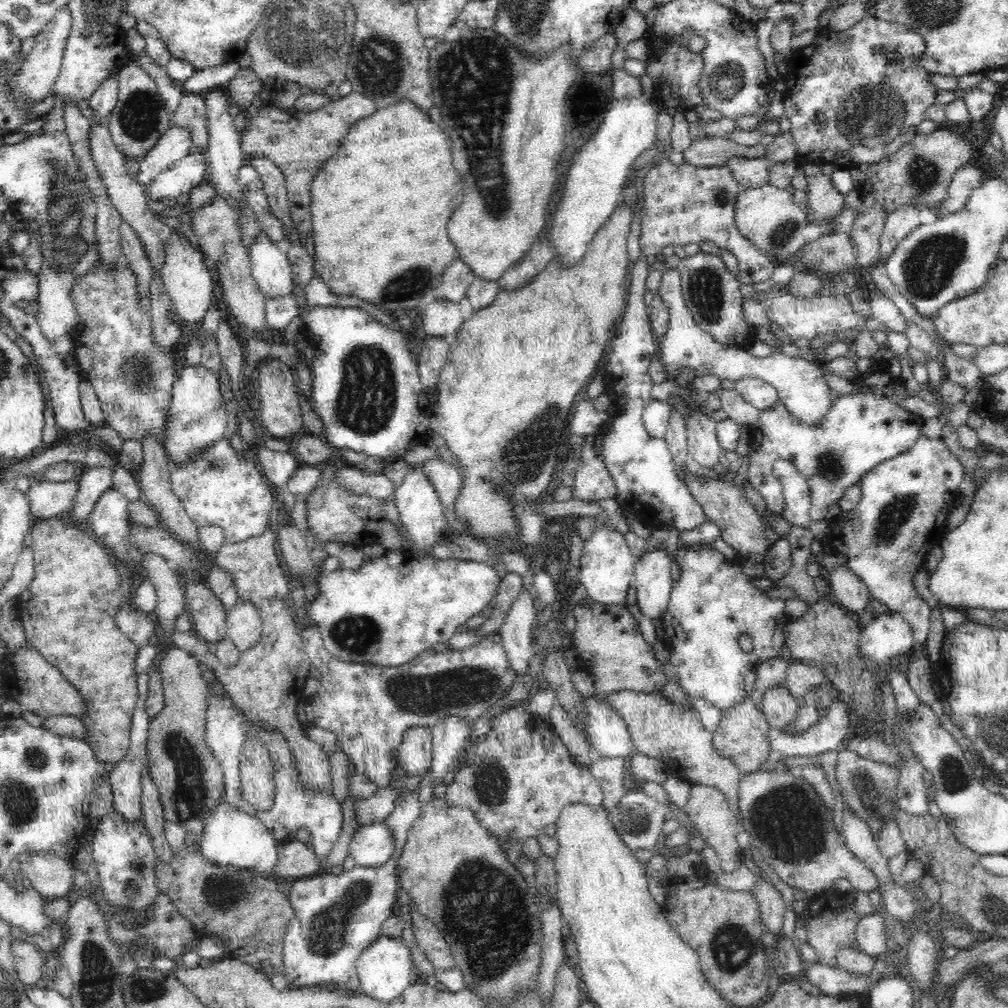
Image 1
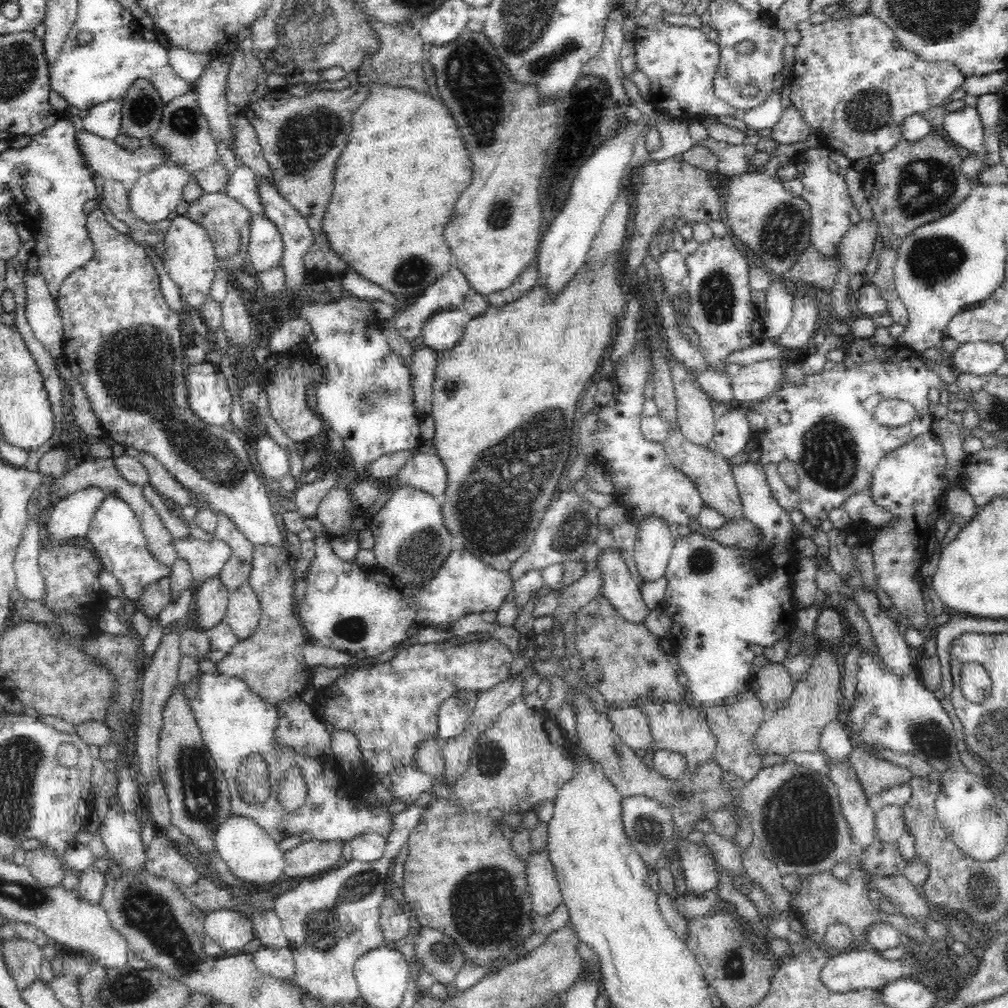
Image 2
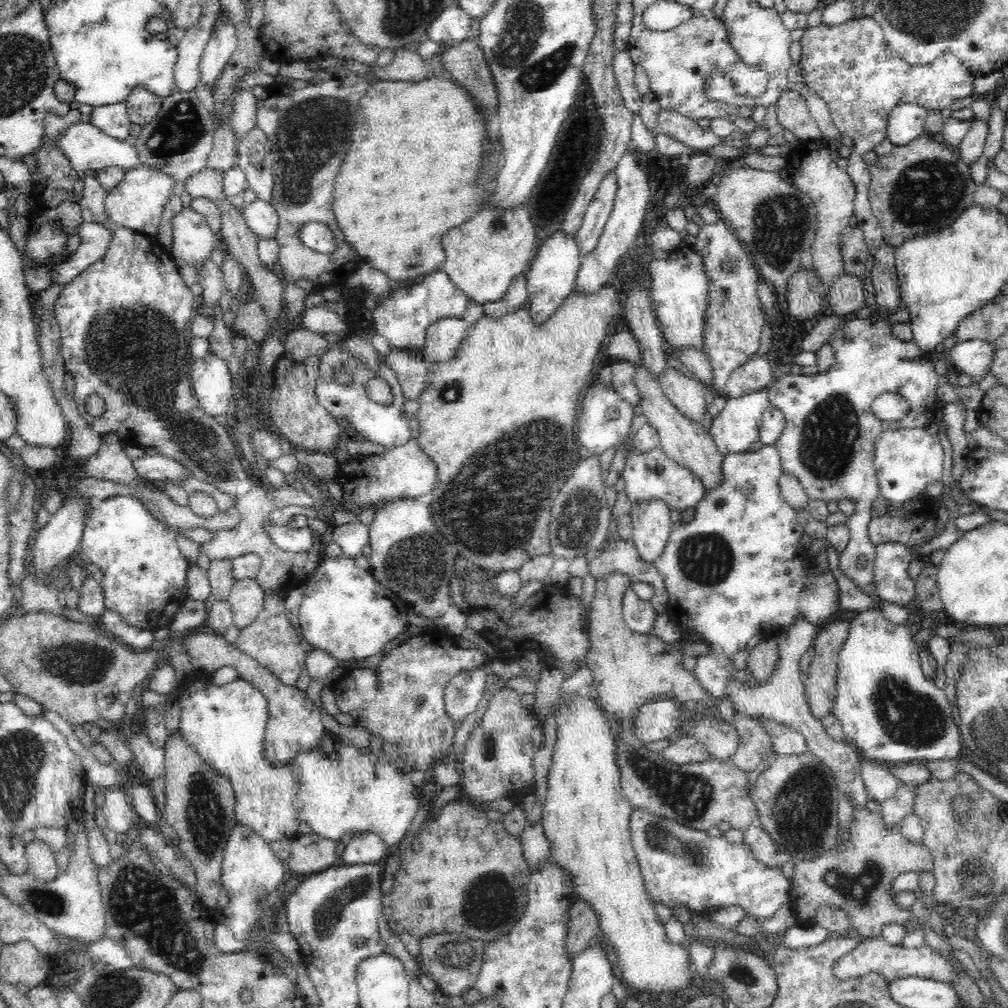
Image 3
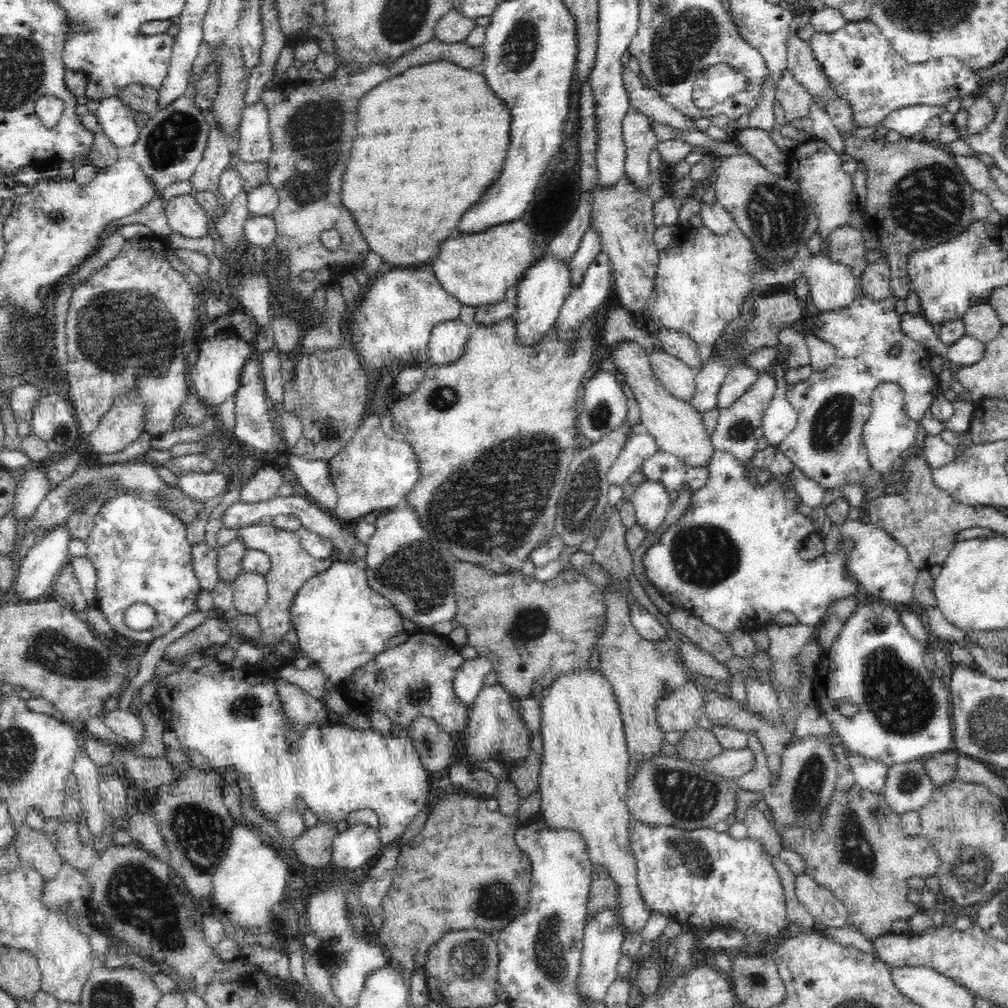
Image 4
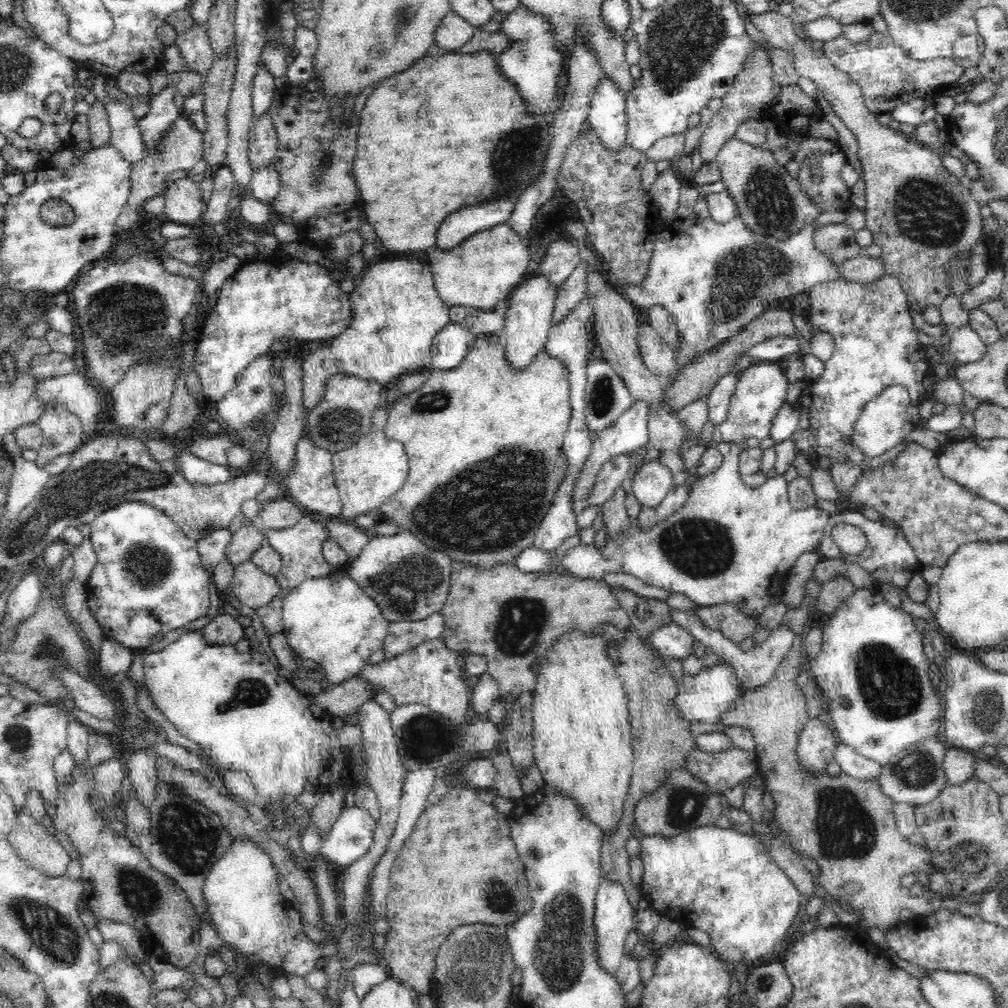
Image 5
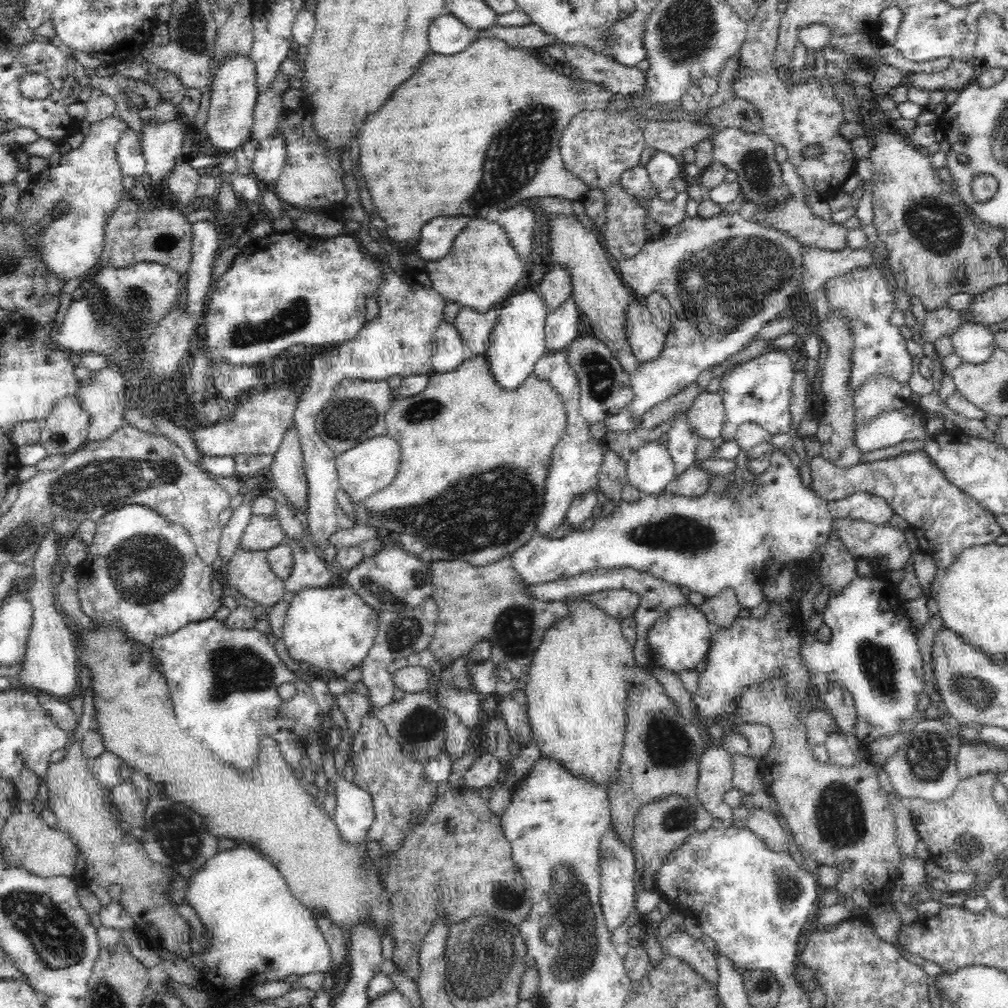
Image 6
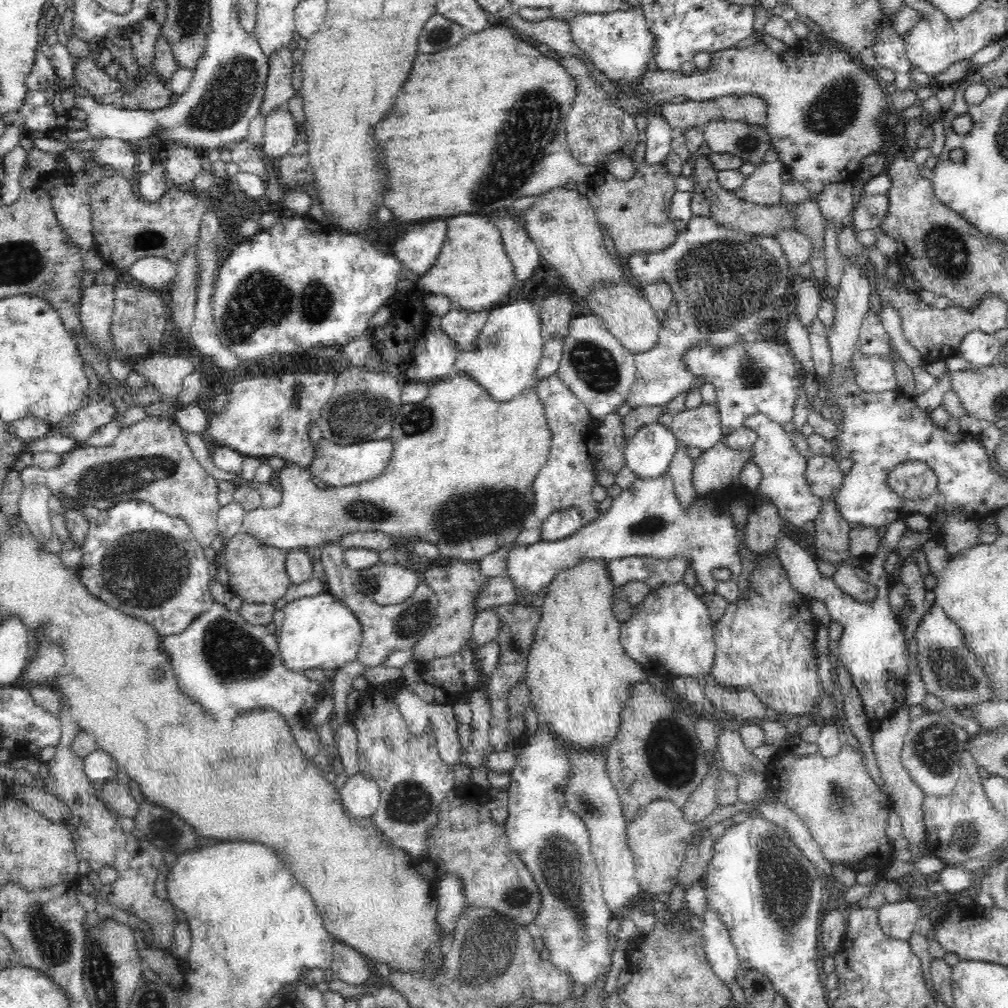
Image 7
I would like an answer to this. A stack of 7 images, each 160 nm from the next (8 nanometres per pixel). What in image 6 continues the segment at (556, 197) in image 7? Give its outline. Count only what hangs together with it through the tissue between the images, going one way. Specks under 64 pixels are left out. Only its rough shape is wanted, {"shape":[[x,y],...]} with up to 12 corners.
{"shape":[[546,214],[552,260],[628,374],[639,360],[625,336],[635,296],[594,232]]}

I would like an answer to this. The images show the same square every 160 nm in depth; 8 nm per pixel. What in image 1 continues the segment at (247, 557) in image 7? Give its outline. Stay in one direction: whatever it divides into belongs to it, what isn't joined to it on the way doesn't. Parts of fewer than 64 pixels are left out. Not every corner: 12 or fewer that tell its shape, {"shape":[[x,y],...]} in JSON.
{"shape":[[238,598],[226,618],[227,638],[240,653],[261,640],[256,606]]}

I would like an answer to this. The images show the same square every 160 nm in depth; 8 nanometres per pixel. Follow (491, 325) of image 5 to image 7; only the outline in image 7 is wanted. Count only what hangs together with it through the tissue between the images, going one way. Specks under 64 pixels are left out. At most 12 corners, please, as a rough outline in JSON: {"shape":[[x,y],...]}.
{"shape":[[451,308],[441,316],[441,328],[470,351],[489,310]]}

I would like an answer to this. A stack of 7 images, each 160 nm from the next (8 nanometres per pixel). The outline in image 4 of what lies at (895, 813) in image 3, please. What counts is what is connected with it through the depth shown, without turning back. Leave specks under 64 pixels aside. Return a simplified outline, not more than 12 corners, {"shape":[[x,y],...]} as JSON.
{"shape":[[924,758],[888,767],[883,794],[896,814],[919,811],[935,784]]}

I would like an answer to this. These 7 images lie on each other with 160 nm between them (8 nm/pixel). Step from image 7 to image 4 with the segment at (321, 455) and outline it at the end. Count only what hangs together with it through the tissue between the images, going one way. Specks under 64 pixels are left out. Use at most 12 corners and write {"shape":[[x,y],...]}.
{"shape":[[368,414],[329,460],[336,516],[400,505],[420,478],[408,443]]}

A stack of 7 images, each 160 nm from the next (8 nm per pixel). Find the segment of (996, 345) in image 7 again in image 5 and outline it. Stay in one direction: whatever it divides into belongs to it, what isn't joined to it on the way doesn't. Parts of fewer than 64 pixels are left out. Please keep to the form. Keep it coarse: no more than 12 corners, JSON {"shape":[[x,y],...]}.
{"shape":[[969,324],[952,330],[949,352],[957,364],[978,362],[986,349]]}

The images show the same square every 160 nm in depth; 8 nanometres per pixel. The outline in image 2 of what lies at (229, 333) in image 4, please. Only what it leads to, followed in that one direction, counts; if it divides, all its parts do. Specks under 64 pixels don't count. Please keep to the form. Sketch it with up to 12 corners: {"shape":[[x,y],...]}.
{"shape":[[205,360],[190,365],[188,405],[210,426],[230,420],[226,376]]}

